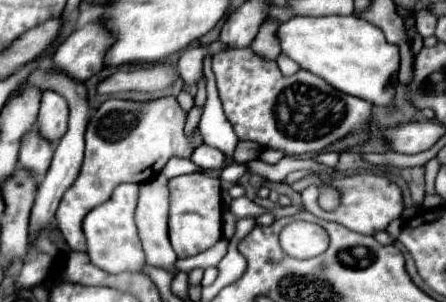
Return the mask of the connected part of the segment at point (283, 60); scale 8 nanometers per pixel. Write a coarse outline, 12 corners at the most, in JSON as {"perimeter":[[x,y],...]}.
{"perimeter":[[284,54],[276,61],[285,76],[300,69],[299,65]]}

